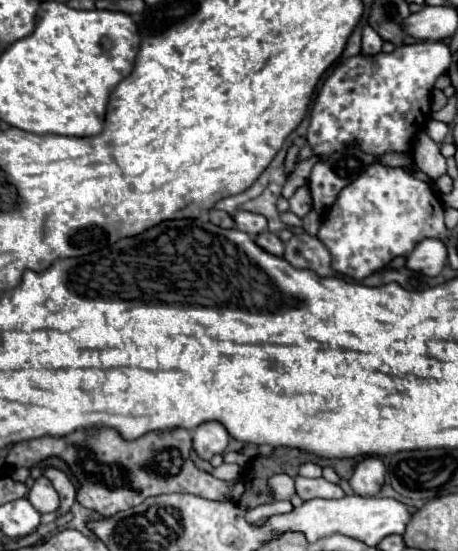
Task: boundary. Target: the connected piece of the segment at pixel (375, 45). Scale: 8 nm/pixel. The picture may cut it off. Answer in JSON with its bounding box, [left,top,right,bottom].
[361,24,383,54]

